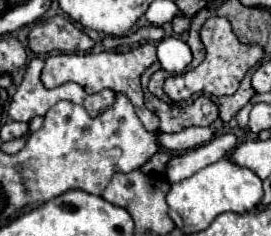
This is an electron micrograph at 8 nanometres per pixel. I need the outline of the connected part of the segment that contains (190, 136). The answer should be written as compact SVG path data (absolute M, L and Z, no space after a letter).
M193 126L193 128L185 128L177 134L165 134L159 132L157 136L157 142L161 148L167 148L171 152L187 152L187 150L193 150L205 142L209 142L213 138L213 132L211 128L199 128L199 126Z

